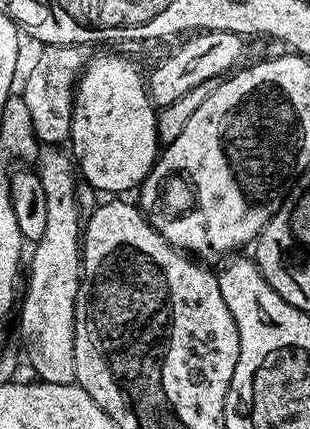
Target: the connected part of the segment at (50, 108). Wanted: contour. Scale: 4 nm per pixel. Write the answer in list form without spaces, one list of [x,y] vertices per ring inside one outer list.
[[[95,43],[76,45],[43,45],[29,70],[20,97],[30,113],[36,139],[43,145],[63,145],[71,139],[75,85],[81,71],[96,53]]]

